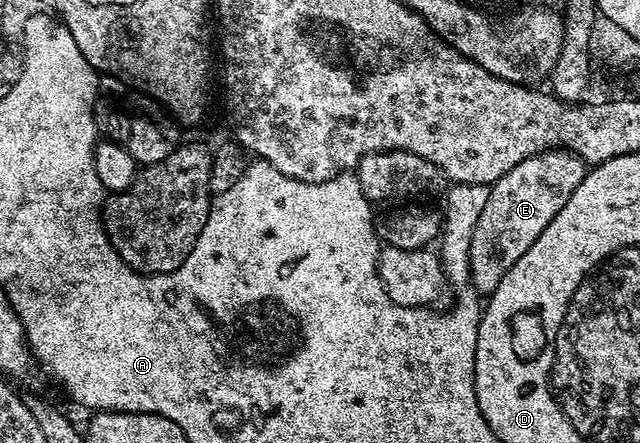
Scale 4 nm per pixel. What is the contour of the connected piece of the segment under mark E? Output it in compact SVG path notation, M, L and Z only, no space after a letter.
M549 150L518 162L514 170L502 174L491 185L469 248L469 278L477 293L491 294L496 289L510 266L518 262L549 226L584 177L586 165L580 157L572 152Z

